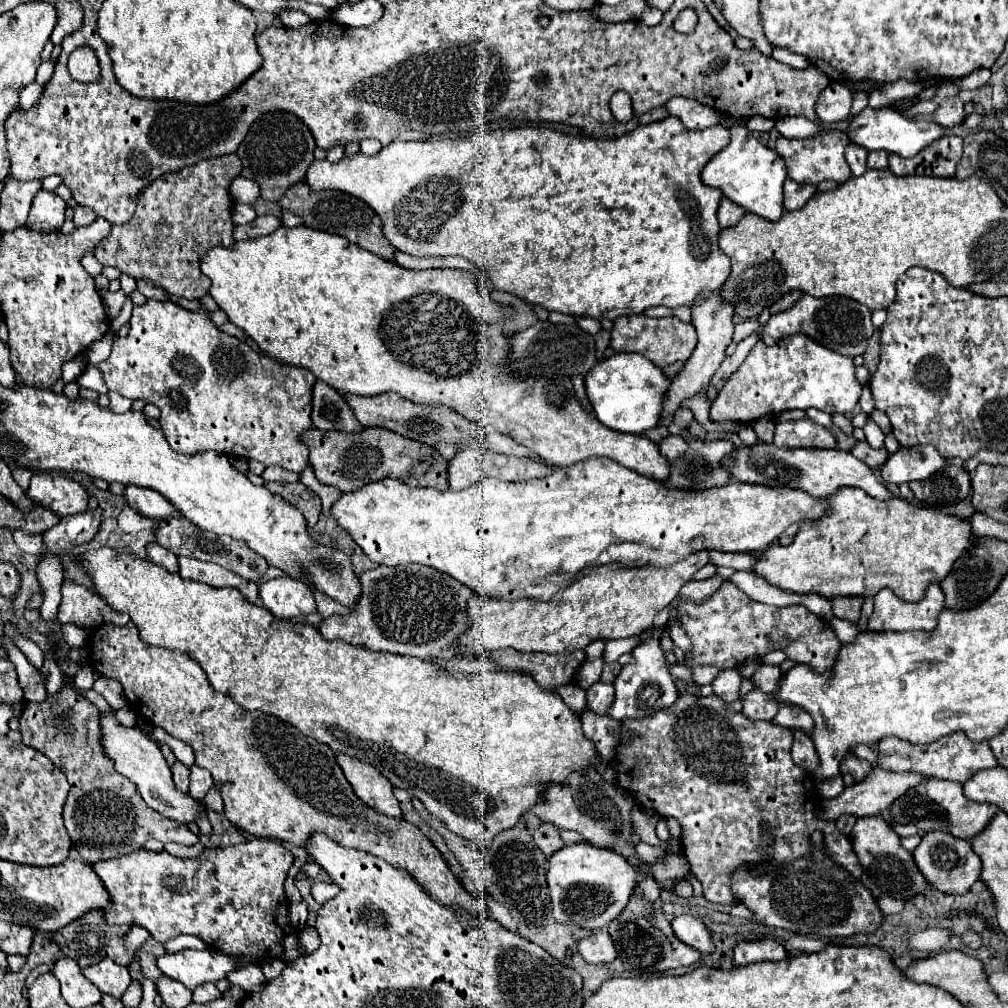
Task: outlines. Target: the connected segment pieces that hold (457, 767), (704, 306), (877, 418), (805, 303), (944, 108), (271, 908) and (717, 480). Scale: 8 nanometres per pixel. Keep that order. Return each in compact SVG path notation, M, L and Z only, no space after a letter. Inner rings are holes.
M102 546L102 552L88 552L80 562L84 562L84 568L88 570L92 582L96 584L98 594L114 610L130 614L132 622L138 628L140 638L146 644L162 646L162 648L170 648L170 650L180 650L180 652L188 654L192 660L196 660L202 666L210 686L214 686L214 690L234 698L234 702L238 702L242 708L272 714L272 716L296 726L298 730L302 730L302 734L312 736L322 744L328 744L334 752L350 754L350 756L378 768L392 782L392 786L408 790L414 798L418 798L426 806L426 810L434 818L442 820L450 832L454 832L466 840L492 840L496 834L512 828L528 808L542 802L542 792L550 784L566 784L570 772L582 772L588 766L600 764L600 756L598 756L594 742L590 742L582 732L580 716L554 690L542 690L536 684L536 680L526 672L478 672L478 674L448 672L436 664L430 664L430 662L414 658L414 656L372 652L366 648L350 646L342 640L330 642L330 640L324 640L318 634L318 630L308 626L308 624L300 626L300 624L290 624L290 622L274 618L270 612L266 612L264 606L246 602L246 598L242 598L238 594L238 590L234 590L234 588L210 588L206 584L192 582L192 580L184 582L178 574L170 574L168 570L162 570L162 566L156 566L148 560L136 560L136 558L132 558L132 554L128 554L128 556L114 554L114 550L110 550L108 546Z
M718 292L710 294L708 300L700 300L692 308L692 322L698 332L698 346L692 352L692 356L684 362L684 368L670 380L670 386L668 386L664 402L662 402L660 426L670 426L674 420L674 414L682 406L682 402L696 396L702 388L708 388L714 372L720 368L720 364L724 360L726 346L732 342L732 332L734 332L732 316L734 316L734 308L728 302L722 302L722 298L718 298Z
M874 408L874 410L872 410L872 414L870 414L870 418L872 418L880 428L882 428L882 432L884 432L884 434L888 434L888 432L892 430L890 420L888 420L888 416L886 416L882 410L876 410L876 408Z
M804 294L790 310L770 316L768 324L762 328L762 334L764 334L766 346L774 346L782 338L792 336L792 334L806 334L814 342L818 342L838 354L854 358L858 354L864 354L868 338L874 334L874 326L870 320L870 310L856 300L842 298L842 296L814 298L814 296Z
M950 98L950 102L942 102L942 106L938 108L938 114L934 114L934 120L944 128L960 126L964 118L966 118L966 112L964 112L964 102L960 98Z
M254 838L236 846L216 846L206 848L198 858L182 860L168 852L134 850L126 856L100 860L92 864L94 872L100 876L106 892L110 894L110 904L104 908L104 918L112 926L142 926L158 942L168 942L180 934L192 934L202 938L210 948L220 950L228 956L242 956L242 966L262 964L272 958L284 962L300 958L298 932L288 920L288 900L284 894L284 882L290 866L294 864L294 854L280 846L278 842Z
M668 436L660 442L662 454L670 460L672 474L666 480L668 486L684 488L684 490L704 490L712 486L722 486L724 482L730 480L730 474L720 466L720 460L732 452L732 442L730 440L718 440L718 442L702 442L702 440L686 440L682 436Z

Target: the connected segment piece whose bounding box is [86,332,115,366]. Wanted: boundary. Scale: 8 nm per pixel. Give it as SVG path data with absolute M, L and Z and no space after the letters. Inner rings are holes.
M107 332L101 340L94 342L88 347L86 351L88 366L96 366L98 362L106 360L106 358L110 356L112 342L114 341L114 338L115 335Z

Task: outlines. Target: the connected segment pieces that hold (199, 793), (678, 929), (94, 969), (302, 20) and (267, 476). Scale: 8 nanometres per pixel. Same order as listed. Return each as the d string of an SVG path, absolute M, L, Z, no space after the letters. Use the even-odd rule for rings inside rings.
M190 766L190 794L192 798L200 798L204 800L204 796L208 794L208 790L212 788L212 778L210 772L200 768L200 766Z
M678 916L672 920L674 932L682 942L688 946L696 948L702 954L712 954L714 952L714 942L710 936L710 930L704 926L704 922L696 916Z
M104 958L98 964L92 964L92 966L82 968L82 974L90 982L94 982L104 994L110 994L114 998L122 998L122 994L126 992L126 988L132 982L128 968L116 964L110 958Z
M284 10L284 14L278 14L278 20L284 24L284 26L290 26L290 28L298 28L302 24L306 24L306 20L310 20L310 16L306 16L304 12L300 10Z
M270 466L262 472L262 478L266 482L298 482L300 480L300 474L294 474L294 472L286 472L278 466Z

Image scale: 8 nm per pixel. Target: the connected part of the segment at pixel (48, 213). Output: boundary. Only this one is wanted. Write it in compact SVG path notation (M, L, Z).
M40 190L34 196L26 226L38 232L56 232L64 222L64 210L66 202L60 196L56 196L54 192Z

